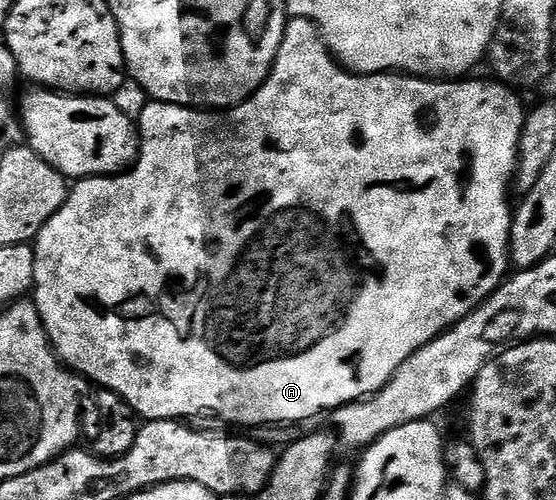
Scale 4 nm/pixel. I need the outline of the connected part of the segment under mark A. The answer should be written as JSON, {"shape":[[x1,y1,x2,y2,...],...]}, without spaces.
{"shape":[[294,16,294,17,292,17,292,19,290,19,290,20,289,20,289,21,288,21,288,23,286,23,286,26,285,26,285,33,284,33,284,34,283,34,283,42,282,42,282,43,281,43,281,45,280,45,280,46,279,46,279,50,278,50,278,51,277,51,277,57,275,57,275,58,274,58,274,59,273,59,273,69,271,69,271,70,270,70,270,72,269,72,269,77,268,77,268,78,267,78,267,79,266,79,266,80,265,80,265,81,263,81,263,83,261,83,261,84,260,84,260,86,259,86,259,87,258,87,258,88,257,88,257,91,256,91,256,92,254,92,254,93,253,93,253,95,251,95,251,96,248,96,248,98,246,98,246,99,245,99,245,100,244,100,244,101,243,101,243,102,242,102,242,103,241,103,241,104,236,104,236,106,235,106,235,107,234,107,234,108,230,108,230,109,228,109,228,110,198,110,198,109,195,109,195,108,185,108,185,107,184,107,184,106,183,106,183,105,182,105,182,104,163,104,163,103,160,103,160,102,150,102,150,104,148,104,148,105,147,105,147,107,145,107,145,109,144,109,144,110,143,110,143,114,142,114,142,115,141,115,141,119,140,119,140,121,139,121,139,151,138,151,138,153,137,153,137,159,136,159,136,161,135,161,135,163,134,163,134,164,133,164,133,165,132,165,132,167,130,167,130,168,129,168,129,169,128,169,128,170,125,170,125,171,122,171,122,172,121,172,121,173,120,173,120,174,114,174,114,175,111,175,111,176,87,176,87,177,84,177,84,178,81,178,81,179,78,179,78,180,77,180,77,181,76,181,76,183,74,183,74,184,73,184,73,185,72,185,72,187,70,187,70,190,69,190,69,197,67,197,67,199,66,199,66,200,65,200,65,201,64,201,64,202,63,202,63,206,62,206,62,207,61,207,61,209,59,209,59,210,58,210,58,212,57,212,57,213,55,213,55,215,54,215,54,216,53,216,53,217,52,217,52,218,51,218,51,219,50,219,50,220,48,220,48,221,47,221,47,223,45,223,45,225,44,225,44,226,43,226,43,230,42,230,42,231,41,231,41,233,40,233,40,234,38,234,38,236,37,236,37,239,36,239,36,241,35,241,35,243,34,243,34,244,33,244,33,245,32,245,32,249,33,249,33,257,34,257,34,258,35,258,35,274,34,274,34,275,33,275,33,287,32,287,32,289,31,289,31,300,32,300,32,303,34,303,34,304,36,304,36,306,37,306,37,312,38,312,38,313,39,313,39,314,40,314,40,315,41,315,41,321,42,321,42,322,43,322,43,326,44,326,44,327,45,327,45,333,47,333,47,334,48,334,48,335,49,335,49,342,50,342,50,344,52,344,52,346,53,346,53,351,54,351,54,352,56,352,56,354,57,354,57,358,58,358,58,360,60,360,60,361,61,361,61,363,62,363,62,364,64,364,64,365,65,365,65,367,66,367,66,368,68,368,68,369,70,369,70,370,72,370,72,371,74,371,74,372,76,372,76,373,77,373,77,375,78,375,78,376,80,376,80,377,82,377,82,378,84,378,84,379,85,379,85,380,86,380,86,381,88,381,88,383,89,383,89,384,90,384,90,385,93,385,93,384,98,384,98,385,97,385,97,386,96,386,96,387,97,387,97,388,98,388,98,389,101,389,101,390,104,390,104,391,107,391,107,392,114,392,114,393,115,393,115,394,119,394,119,395,120,395,120,396,121,396,121,397,123,397,123,398,124,398,124,400,126,400,126,401,127,401,127,402,128,402,128,404,129,404,129,405,130,405,130,406,132,406,132,407,133,407,133,411,134,411,134,413,136,413,136,415,137,415,137,416,138,416,138,417,140,417,140,419,141,419,141,420,142,420,142,421,145,421,145,422,148,422,148,421,150,421,150,420,176,420,176,421,180,421,180,420,181,420,181,419,182,419,182,418,189,418,189,417,185,417,185,416,197,416,197,415,199,415,199,414,200,414,200,412,214,412,214,414,215,414,215,415,217,415,217,416,218,416,218,418,219,418,219,419,221,419,221,420,226,420,226,422,227,422,227,423,229,423,229,424,237,424,237,425,236,425,236,426,260,426,260,425,262,425,262,424,296,424,296,423,298,423,298,422,306,422,306,421,305,421,305,420,309,420,309,419,311,419,311,418,312,418,312,416,317,416,317,415,319,415,319,414,320,414,320,412,326,412,326,414,329,414,329,413,332,413,332,412,333,412,333,411,334,411,334,410,336,410,336,409,338,409,338,408,342,408,342,406,343,406,343,405,344,405,344,404,356,404,356,403,357,403,357,401,358,401,358,400,363,400,363,399,366,399,366,398,368,398,368,397,370,397,370,396,372,396,372,395,373,395,373,393,374,393,374,392,377,392,377,391,379,391,379,390,380,390,380,388,382,388,382,387,383,387,383,386,384,386,384,385,385,385,385,383,387,383,387,381,388,381,388,380,390,380,390,379,391,379,391,377,392,377,392,376,393,376,393,375,395,375,395,374,396,374,396,373,397,373,397,371,398,371,398,370,399,370,399,366,403,366,403,362,407,362,407,358,411,358,411,354,415,354,415,350,419,350,419,349,420,349,420,348,422,348,422,347,423,347,423,346,427,346,427,342,431,342,431,341,432,341,432,340,434,340,434,339,435,339,435,338,436,338,436,336,439,336,439,335,441,335,441,333,442,333,442,332,446,332,446,330,447,330,447,329,449,329,449,328,450,328,450,327,451,327,451,326,452,326,452,324,458,324,458,323,459,323,459,322,460,322,460,321,461,321,461,319,463,319,463,317,465,317,465,316,466,316,466,315,467,315,467,314,471,314,471,313,472,313,472,312,473,312,473,310,474,310,474,308,476,308,476,307,477,307,477,305,478,305,478,304,484,304,484,303,485,303,485,301,486,301,486,300,488,300,488,299,489,299,489,297,490,297,490,296,492,296,492,295,493,295,493,293,494,293,494,292,496,292,496,291,497,291,497,289,498,289,498,288,500,288,500,287,501,287,501,285,502,285,502,284,504,284,504,283,505,283,505,281,506,281,506,279,507,279,507,277,508,277,508,276,509,276,509,275,510,275,510,272,511,272,511,261,510,261,510,258,509,258,509,239,510,239,510,238,511,238,511,228,512,228,512,226,513,226,513,213,514,213,514,211,515,211,515,208,514,208,514,205,513,205,513,204,512,204,512,203,511,203,511,204,510,204,510,205,509,205,509,188,510,188,510,192,511,192,511,185,512,185,512,184,513,184,513,183,514,183,514,180,515,180,515,177,516,177,516,175,517,175,517,159,518,159,518,158,519,158,519,146,520,146,520,145,521,145,521,131,522,131,522,130,523,130,523,126,524,126,524,125,525,125,525,117,526,117,526,115,527,115,527,108,526,108,526,105,524,105,524,106,523,106,523,105,521,105,521,100,520,100,520,98,519,98,519,97,517,97,517,96,520,96,520,95,518,95,518,93,517,93,517,92,516,92,516,91,514,91,514,89,512,89,512,88,510,88,510,87,509,87,509,85,507,85,507,84,502,84,502,83,500,83,500,82,498,82,498,81,497,81,497,80,496,80,496,79,493,79,493,78,488,78,488,79,489,79,489,80,469,80,469,79,470,79,470,78,465,78,465,79,462,79,462,80,461,80,461,81,460,81,460,82,438,82,438,81,437,81,437,80,436,80,436,79,433,79,433,78,422,78,422,77,419,77,419,76,414,76,414,75,412,75,412,74,354,74,354,73,353,73,353,72,351,72,351,71,349,71,349,70,346,70,346,69,345,69,345,68,344,68,344,67,342,67,342,65,341,65,341,64,340,64,340,63,338,63,338,61,337,61,337,60,336,60,336,59,334,59,334,57,333,57,333,56,332,56,332,55,331,55,331,53,330,53,330,51,329,51,329,49,328,49,328,48,326,48,326,46,325,46,325,42,324,42,324,40,322,40,322,38,321,38,321,34,320,34,320,32,318,32,318,30,317,30,317,28,316,28,316,26,315,26,315,25,313,25,313,23,311,23,311,21,309,21,309,20,304,20,304,19,303,19,303,17,302,17,302,16]]}

